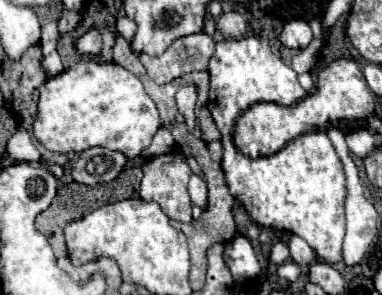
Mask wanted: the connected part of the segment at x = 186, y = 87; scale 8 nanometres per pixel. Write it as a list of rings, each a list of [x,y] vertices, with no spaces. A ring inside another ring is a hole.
[[[183,84],[177,90],[177,106],[179,112],[183,114],[189,132],[197,128],[197,118],[195,118],[195,104],[197,104],[197,86],[195,84]]]

